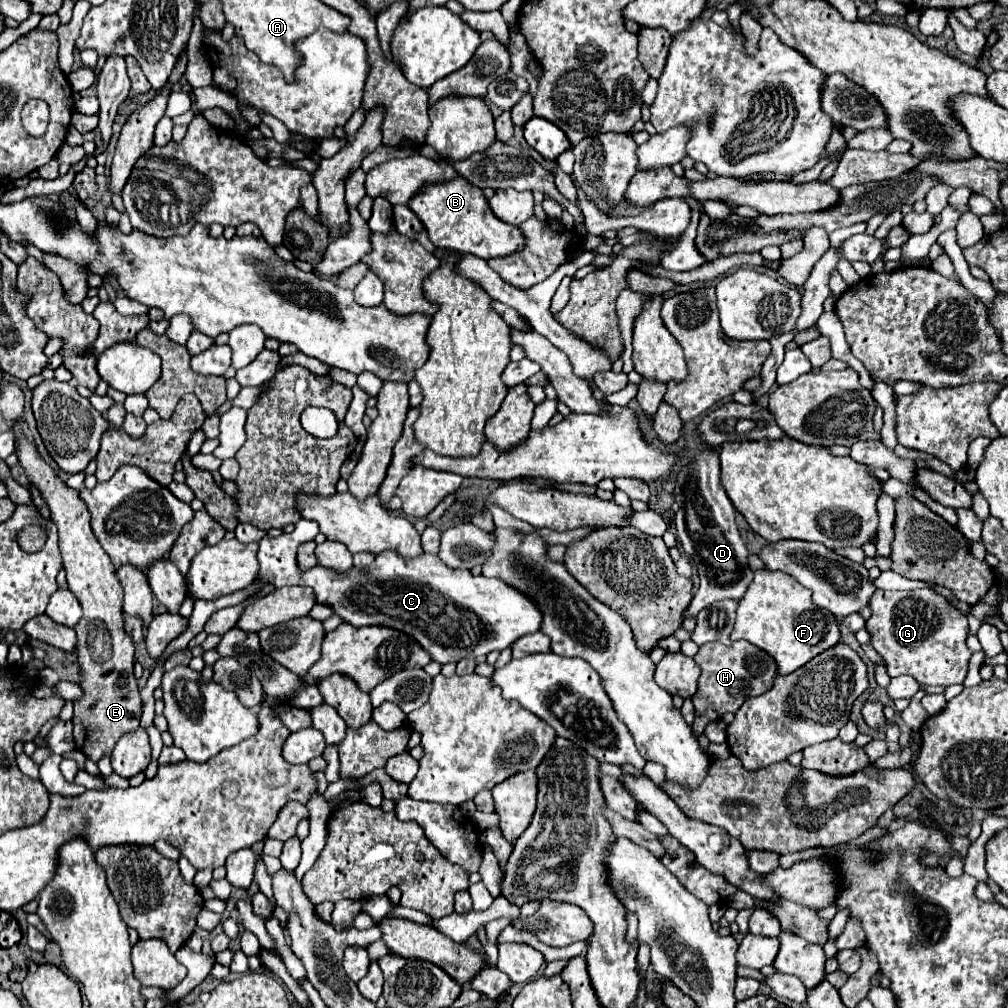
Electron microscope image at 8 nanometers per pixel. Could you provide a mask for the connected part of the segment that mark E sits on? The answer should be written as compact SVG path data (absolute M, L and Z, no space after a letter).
M25 438L17 440L17 456L29 480L41 490L45 502L51 508L51 520L59 528L59 548L67 572L69 590L83 606L83 618L77 622L77 664L81 670L79 686L83 696L73 700L73 738L75 750L81 750L89 760L99 762L103 756L111 756L117 740L139 728L141 718L141 696L139 686L133 676L135 648L131 636L125 632L123 624L123 588L117 580L115 566L103 552L101 544L91 530L91 516L77 490L65 486L57 472L39 456L33 444Z

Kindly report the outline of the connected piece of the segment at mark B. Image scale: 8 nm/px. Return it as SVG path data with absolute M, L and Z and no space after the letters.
M445 180L423 186L407 204L415 216L425 226L429 240L435 244L435 248L443 250L457 250L457 252L469 252L473 256L479 256L483 260L507 256L523 248L525 238L521 236L521 230L517 226L505 224L503 220L497 220L493 216L487 198L483 196L481 188L473 188L465 180Z

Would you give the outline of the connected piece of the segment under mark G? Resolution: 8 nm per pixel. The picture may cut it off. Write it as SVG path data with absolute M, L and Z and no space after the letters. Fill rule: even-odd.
M927 588L911 592L875 590L869 606L871 618L865 628L871 634L871 646L883 658L891 678L907 674L919 684L963 684L971 658L971 650L965 644L969 626L967 618L943 596Z

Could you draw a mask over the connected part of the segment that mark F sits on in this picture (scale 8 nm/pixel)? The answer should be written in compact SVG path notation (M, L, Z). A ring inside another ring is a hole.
M755 570L749 592L739 600L735 630L731 640L747 640L765 650L777 662L777 672L791 674L817 654L833 648L839 640L839 626L829 610L813 608L809 590L801 588L791 576L771 570Z

